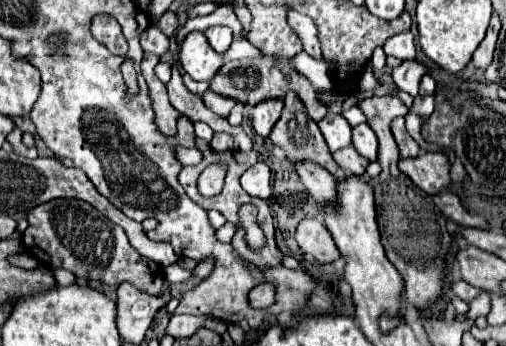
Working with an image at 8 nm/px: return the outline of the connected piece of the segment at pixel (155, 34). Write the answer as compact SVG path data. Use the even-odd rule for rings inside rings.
M154 23L142 33L140 43L142 43L142 49L144 51L156 53L158 57L162 57L168 51L168 37Z

